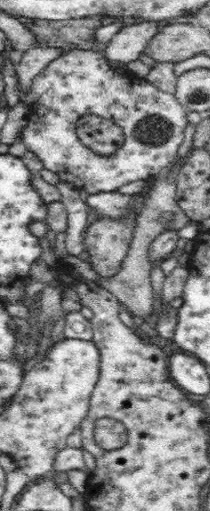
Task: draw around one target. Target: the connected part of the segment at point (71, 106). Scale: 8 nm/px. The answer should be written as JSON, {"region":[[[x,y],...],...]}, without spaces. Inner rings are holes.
{"region":[[[74,49],[64,52],[34,78],[30,89],[34,105],[28,116],[28,126],[24,127],[20,134],[21,142],[28,151],[42,161],[44,169],[56,173],[60,182],[72,184],[85,195],[116,191],[126,184],[139,180],[151,181],[170,168],[184,141],[184,128],[188,126],[186,119],[188,110],[178,102],[175,95],[156,88],[156,85],[147,78],[128,78],[116,73],[100,51]],[[86,114],[96,114],[113,120],[114,124],[123,130],[124,144],[116,154],[98,155],[79,140],[76,122],[80,116]]]}

